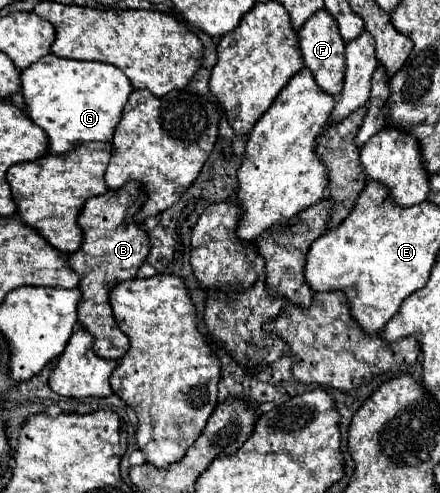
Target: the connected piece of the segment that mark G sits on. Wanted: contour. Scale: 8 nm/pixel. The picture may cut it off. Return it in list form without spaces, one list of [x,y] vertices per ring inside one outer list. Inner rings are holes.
[[[46,54],[20,74],[28,116],[46,132],[48,152],[62,154],[84,142],[110,142],[132,84],[112,64],[68,60]]]

